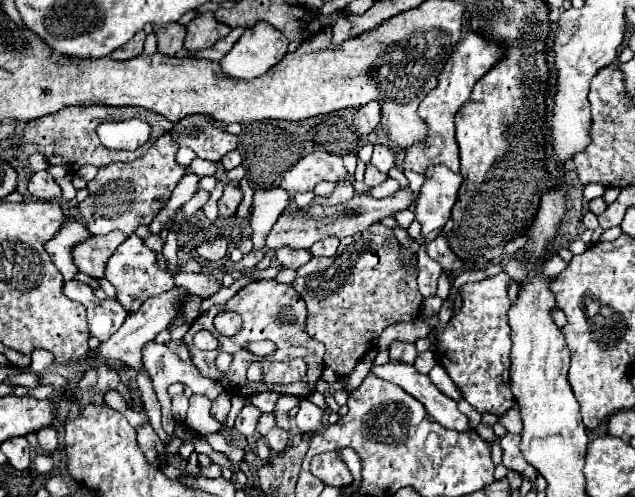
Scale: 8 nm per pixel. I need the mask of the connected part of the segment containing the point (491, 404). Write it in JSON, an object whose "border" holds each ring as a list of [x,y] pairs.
{"border":[[[501,271],[493,277],[485,277],[477,283],[467,283],[459,289],[461,309],[457,317],[441,329],[439,319],[427,319],[429,325],[437,331],[439,343],[435,349],[435,359],[441,363],[455,385],[461,389],[463,399],[467,399],[479,413],[495,413],[501,415],[515,405],[513,393],[509,389],[509,349],[511,349],[511,333],[507,323],[507,311],[511,307],[507,287],[511,277]]]}

